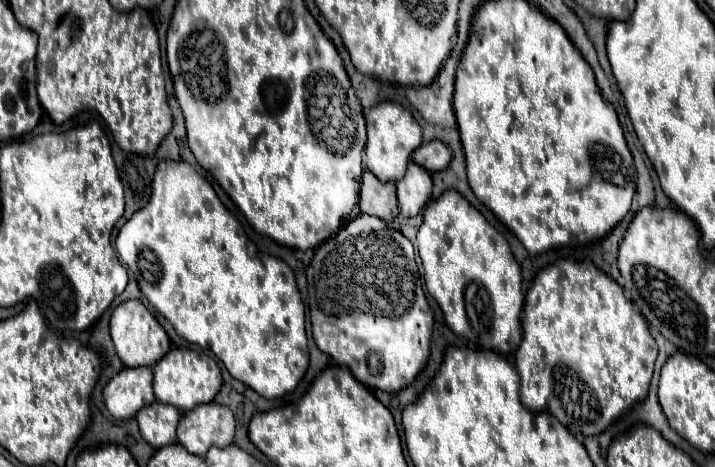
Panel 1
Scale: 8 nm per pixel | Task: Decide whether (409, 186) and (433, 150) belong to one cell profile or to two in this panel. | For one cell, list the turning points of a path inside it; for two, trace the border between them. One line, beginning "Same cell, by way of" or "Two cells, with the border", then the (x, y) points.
Two cells, with the border (411, 160), (414, 161), (414, 163), (421, 165), (424, 169), (427, 169), (431, 174)

